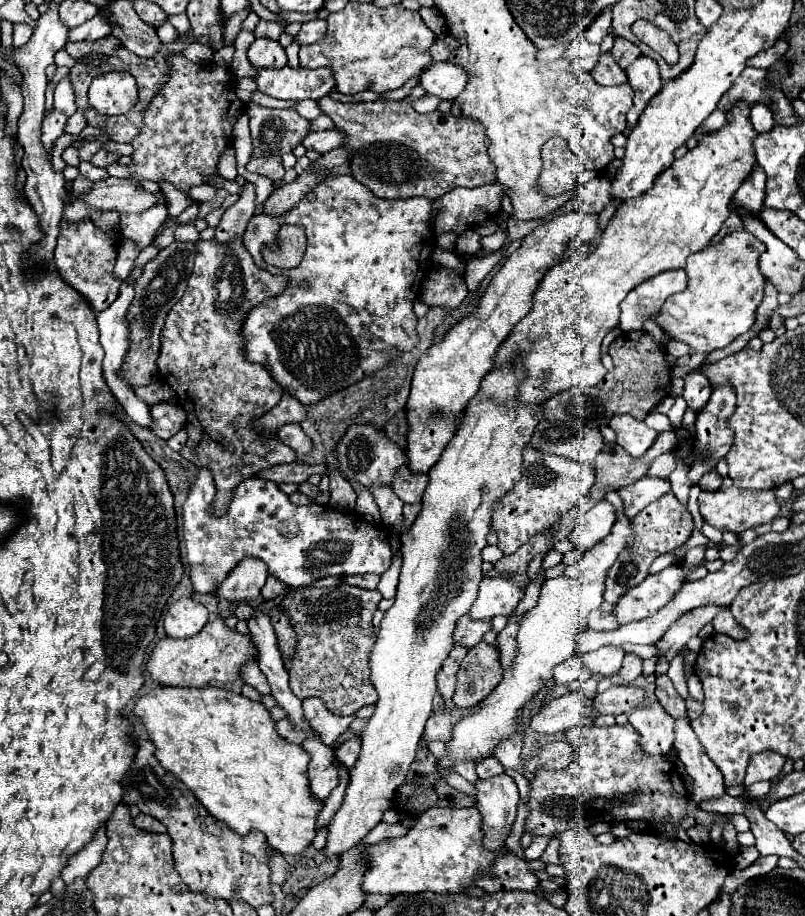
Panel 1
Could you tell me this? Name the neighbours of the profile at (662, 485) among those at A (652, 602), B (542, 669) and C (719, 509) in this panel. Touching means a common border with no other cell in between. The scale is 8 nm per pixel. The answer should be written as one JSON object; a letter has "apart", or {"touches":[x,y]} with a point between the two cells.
{"A":"apart","B":{"touches":[622,507]},"C":"apart"}

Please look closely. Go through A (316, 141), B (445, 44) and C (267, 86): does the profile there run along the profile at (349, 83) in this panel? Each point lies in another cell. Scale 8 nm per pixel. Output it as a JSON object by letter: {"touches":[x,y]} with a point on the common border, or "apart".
{"A":"apart","B":{"touches":[429,51]},"C":{"touches":[323,66]}}

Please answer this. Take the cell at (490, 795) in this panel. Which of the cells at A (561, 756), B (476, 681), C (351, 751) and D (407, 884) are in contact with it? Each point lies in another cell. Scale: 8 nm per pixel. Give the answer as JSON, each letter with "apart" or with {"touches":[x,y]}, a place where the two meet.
{"A":"apart","B":"apart","C":"apart","D":{"touches":[482,833]}}

